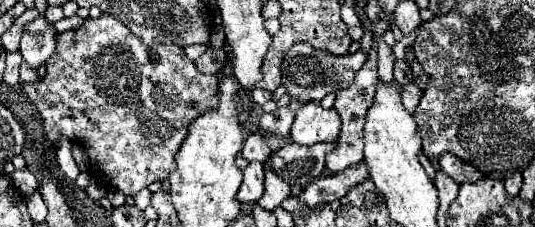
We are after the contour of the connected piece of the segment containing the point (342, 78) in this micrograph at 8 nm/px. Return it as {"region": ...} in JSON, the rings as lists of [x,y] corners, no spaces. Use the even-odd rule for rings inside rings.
{"region":[[[296,42],[282,60],[282,84],[290,92],[292,98],[306,100],[306,102],[320,102],[326,94],[336,94],[344,88],[348,88],[354,80],[354,74],[362,68],[366,62],[366,56],[362,50],[356,54],[346,56],[334,56],[324,50],[314,50],[308,42]]]}

